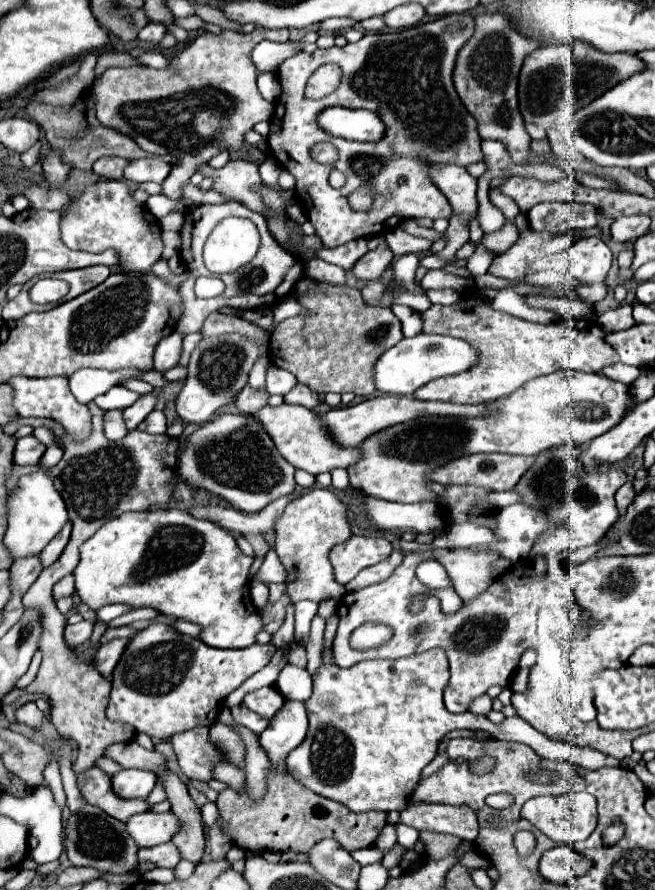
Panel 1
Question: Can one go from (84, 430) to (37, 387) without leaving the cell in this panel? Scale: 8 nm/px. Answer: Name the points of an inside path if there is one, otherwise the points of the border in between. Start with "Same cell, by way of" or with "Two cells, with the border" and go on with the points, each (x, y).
Same cell, by way of (65, 408), (49, 402)

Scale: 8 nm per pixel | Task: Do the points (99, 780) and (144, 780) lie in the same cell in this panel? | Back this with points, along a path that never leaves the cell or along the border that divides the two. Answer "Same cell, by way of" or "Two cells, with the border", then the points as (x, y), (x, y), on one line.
Two cells, with the border (111, 775), (113, 791), (118, 796), (120, 796), (120, 798), (147, 798)

